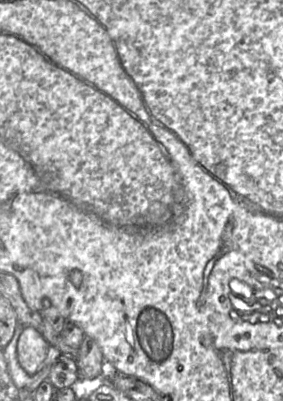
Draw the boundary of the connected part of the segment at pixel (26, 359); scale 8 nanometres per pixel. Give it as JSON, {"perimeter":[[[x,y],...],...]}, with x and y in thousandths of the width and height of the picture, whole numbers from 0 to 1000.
{"perimeter":[[[120,815],[85,818],[60,858],[60,890],[99,933],[117,938],[152,915],[173,863],[173,853]]]}

